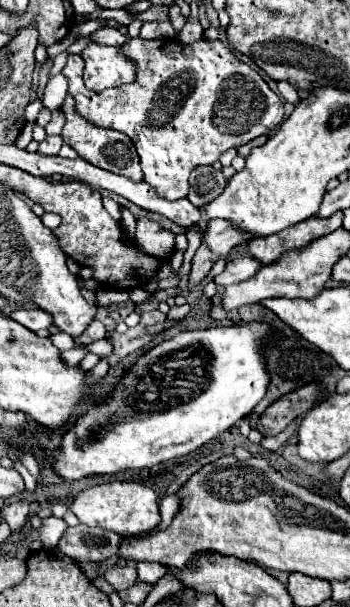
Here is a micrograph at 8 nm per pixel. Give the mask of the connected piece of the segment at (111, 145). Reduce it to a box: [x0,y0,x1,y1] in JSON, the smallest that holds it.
[62,95,142,181]

